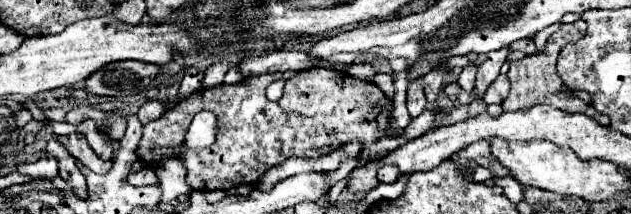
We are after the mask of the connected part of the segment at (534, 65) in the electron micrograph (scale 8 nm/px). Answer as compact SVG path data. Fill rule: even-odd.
M581 19L581 21L575 21L575 23L569 23L569 25L561 25L561 29L557 33L553 33L549 39L547 39L547 45L543 51L537 51L533 55L525 55L521 61L515 61L511 63L511 69L507 73L509 77L509 83L511 83L511 91L509 91L509 97L503 101L503 111L525 111L533 105L553 105L553 107L559 107L567 113L585 113L585 115L591 115L595 117L601 125L609 125L609 117L607 115L601 115L595 111L595 107L591 107L589 103L585 103L583 99L571 95L571 89L561 81L555 65L557 65L557 55L561 53L561 49L567 45L567 43L573 43L573 41L579 41L587 31L587 23Z

